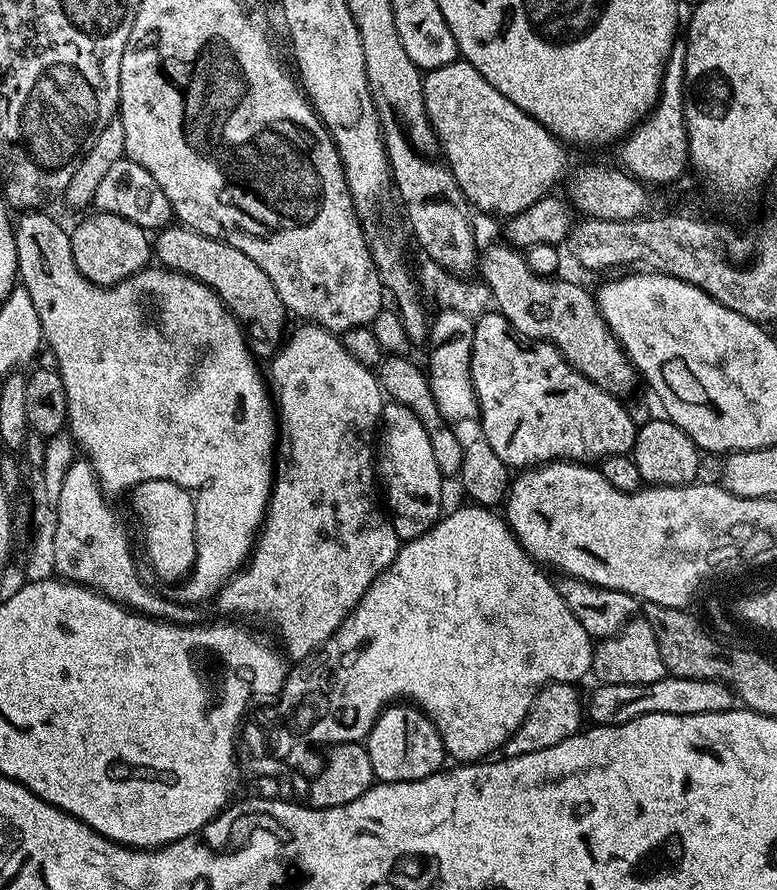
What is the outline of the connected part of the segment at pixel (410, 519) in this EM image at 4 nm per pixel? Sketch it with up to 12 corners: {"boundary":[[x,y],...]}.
{"boundary":[[384,405],[378,476],[401,541],[441,519],[446,477],[424,421]]}

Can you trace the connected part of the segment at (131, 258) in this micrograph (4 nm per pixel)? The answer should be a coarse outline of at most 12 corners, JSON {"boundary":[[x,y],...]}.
{"boundary":[[118,214],[71,234],[89,282],[120,284],[153,259],[149,233]]}

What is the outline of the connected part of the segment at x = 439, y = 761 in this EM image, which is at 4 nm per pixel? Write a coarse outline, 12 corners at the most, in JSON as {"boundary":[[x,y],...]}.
{"boundary":[[425,712],[380,713],[366,747],[376,780],[421,780],[445,767]]}

